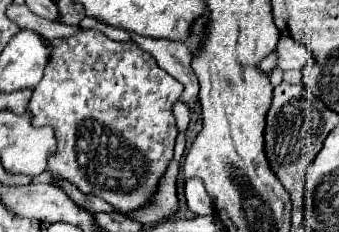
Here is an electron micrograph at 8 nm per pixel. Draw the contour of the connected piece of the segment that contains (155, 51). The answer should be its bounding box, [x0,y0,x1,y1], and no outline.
[130,33,198,105]

